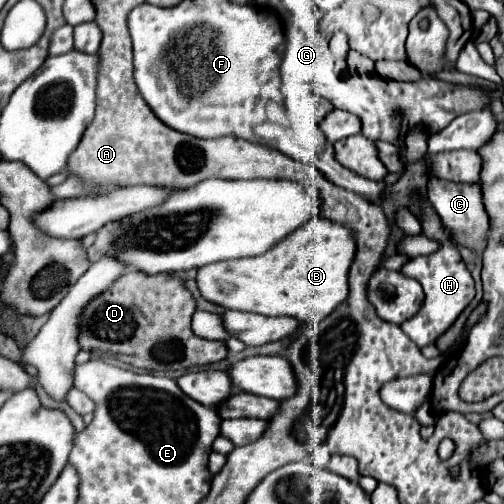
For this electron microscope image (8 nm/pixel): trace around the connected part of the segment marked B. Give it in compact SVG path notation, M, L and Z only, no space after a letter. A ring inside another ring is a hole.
M324 218L310 220L266 254L240 260L222 260L198 270L202 296L230 310L264 316L292 316L316 324L348 298L348 272L356 254L354 230Z

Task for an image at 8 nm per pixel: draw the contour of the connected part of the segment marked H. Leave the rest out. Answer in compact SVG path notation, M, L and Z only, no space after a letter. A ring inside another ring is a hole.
M424 202L424 210L421 212L421 226L422 234L428 236L428 238L436 238L442 242L442 248L436 252L436 254L430 254L430 256L418 256L418 258L412 258L404 268L402 272L416 278L422 288L424 288L424 304L418 312L418 316L412 316L408 322L400 324L400 328L408 334L408 338L418 344L418 346L428 346L428 344L434 344L436 338L446 332L452 322L460 316L460 312L472 302L474 298L474 280L470 276L470 272L466 270L466 264L462 262L458 250L450 244L450 240L444 233L444 229L439 216L435 213L434 208L429 202Z

